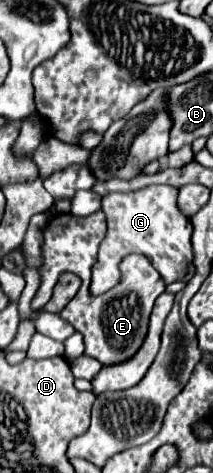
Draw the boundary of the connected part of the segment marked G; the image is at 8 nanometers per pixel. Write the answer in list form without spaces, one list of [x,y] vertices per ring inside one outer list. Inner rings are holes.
[[[159,184],[135,192],[117,192],[103,198],[103,208],[109,222],[109,232],[99,248],[99,258],[93,268],[91,294],[101,296],[109,292],[121,278],[119,264],[129,254],[143,254],[157,268],[165,284],[175,280],[191,280],[195,274],[191,250],[191,222],[177,208],[177,188]]]

